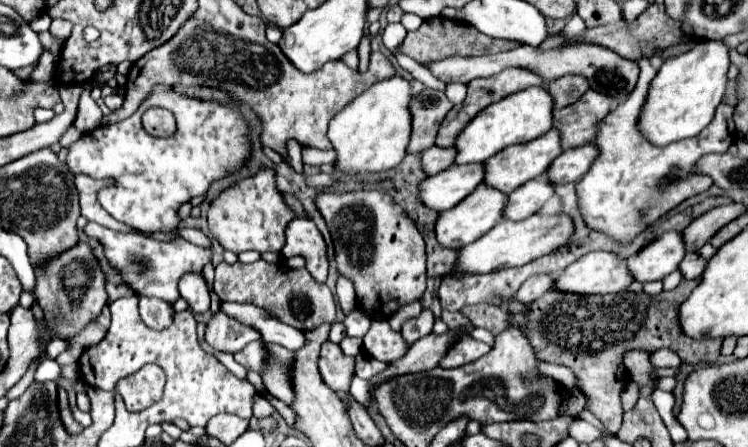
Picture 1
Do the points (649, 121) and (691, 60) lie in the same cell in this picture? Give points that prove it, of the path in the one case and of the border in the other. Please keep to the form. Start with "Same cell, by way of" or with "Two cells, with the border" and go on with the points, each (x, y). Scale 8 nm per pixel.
Same cell, by way of (669, 91)

